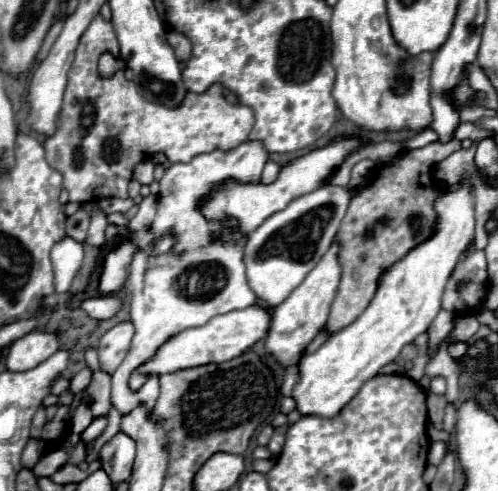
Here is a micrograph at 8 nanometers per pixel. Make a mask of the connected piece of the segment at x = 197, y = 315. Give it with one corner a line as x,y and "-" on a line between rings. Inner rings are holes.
246,141
240,147
236,147
236,151
212,151
212,155
198,155
190,163
174,163
170,169
166,169
164,177
160,179
160,197
158,197
156,219
154,219
154,223
150,225
148,231
138,231
138,233
132,235
138,251
134,253
132,263
130,263
128,287
130,287
130,295
132,295
130,315
132,315
132,325
134,325
136,333
132,337
132,345
130,345
128,355
124,357
120,367
112,373
112,395
110,395
110,401
118,409
120,415
128,415
132,409
136,409
140,405
146,407
148,415
154,409
158,393
160,393
158,375
150,373
148,381
138,389
130,389
128,381
130,381
130,375
140,365
148,363
154,357
154,353
170,337
174,337
176,333
180,333
184,329
200,327
214,315
228,313
228,311
234,311
234,309
246,309
246,307
256,303
256,295
248,287
248,281
246,281
246,275
244,275
244,269
246,269
246,265
244,265
244,245
248,241
248,235
238,229
238,221
234,217
206,219
200,211
200,201
204,197
208,197
212,193
212,189
216,185
224,183
224,181
258,183
266,161
268,161
268,153
264,151
262,143
-
164,235
170,235
174,239
174,247
168,253
154,257
152,255
154,241
164,237

